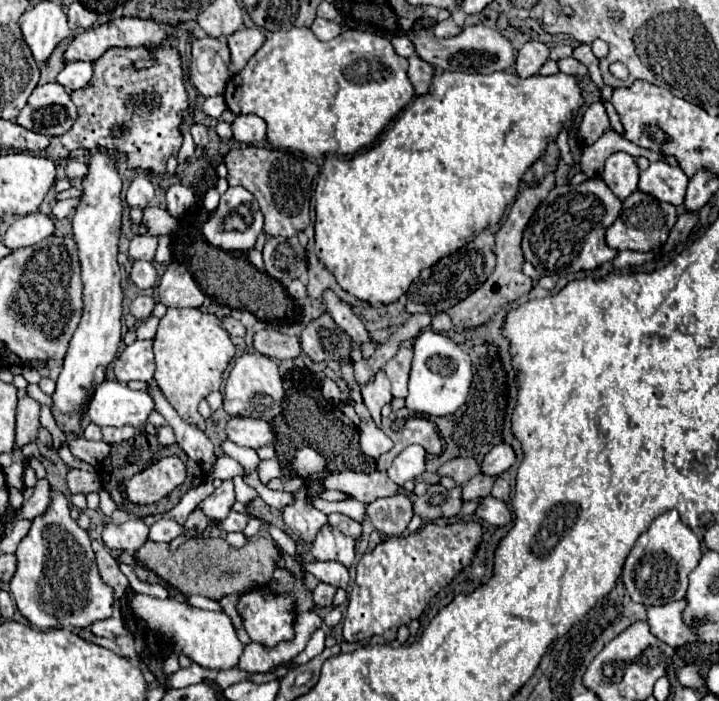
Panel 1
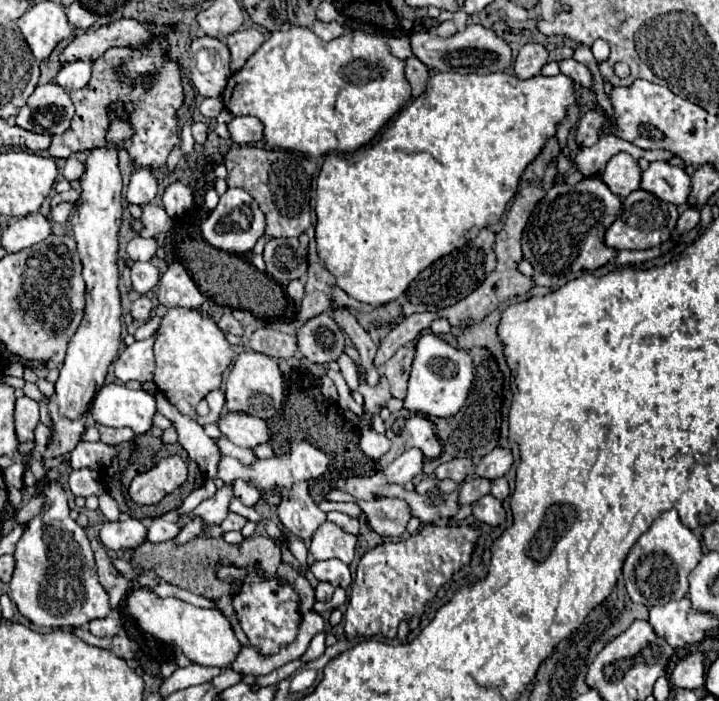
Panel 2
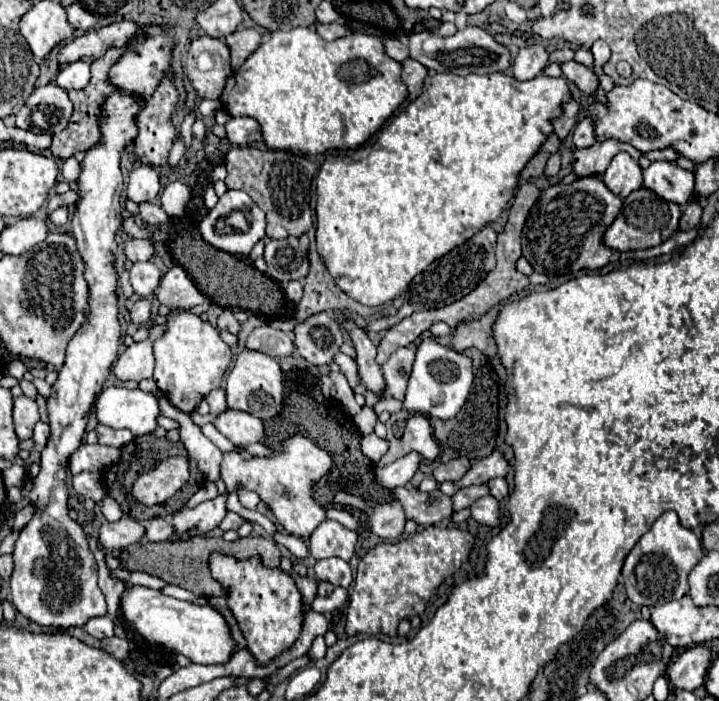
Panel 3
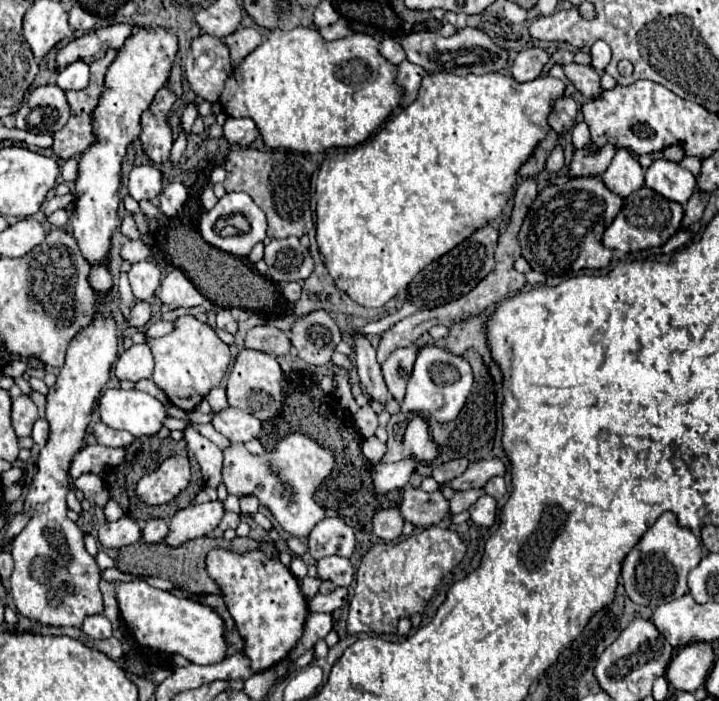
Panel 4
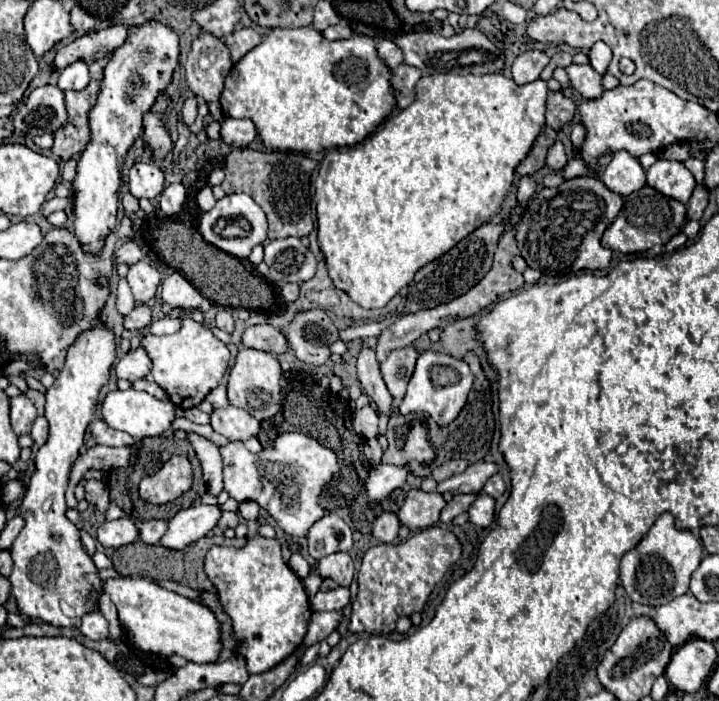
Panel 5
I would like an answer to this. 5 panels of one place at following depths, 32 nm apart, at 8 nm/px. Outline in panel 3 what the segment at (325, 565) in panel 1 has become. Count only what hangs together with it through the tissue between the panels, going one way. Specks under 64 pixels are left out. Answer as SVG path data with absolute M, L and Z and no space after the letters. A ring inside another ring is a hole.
M324 558L324 560L318 560L316 566L316 578L318 580L326 580L326 582L332 582L336 586L342 586L342 588L348 588L350 582L352 582L352 568L346 560L342 558Z

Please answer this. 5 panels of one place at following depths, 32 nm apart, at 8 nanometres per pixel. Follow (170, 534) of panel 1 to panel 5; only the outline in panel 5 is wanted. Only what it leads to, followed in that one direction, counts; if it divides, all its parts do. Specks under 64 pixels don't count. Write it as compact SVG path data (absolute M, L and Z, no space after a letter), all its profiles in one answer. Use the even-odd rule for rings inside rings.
M146 520L146 522L140 524L138 532L140 532L140 540L144 544L156 544L162 538L162 534L166 532L166 522L162 522L162 520Z

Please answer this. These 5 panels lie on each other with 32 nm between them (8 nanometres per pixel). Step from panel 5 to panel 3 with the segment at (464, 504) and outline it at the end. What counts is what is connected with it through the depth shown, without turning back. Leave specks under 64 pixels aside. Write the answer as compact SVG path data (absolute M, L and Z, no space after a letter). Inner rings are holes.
M476 484L476 486L468 486L468 488L462 488L454 494L452 498L452 504L454 504L454 512L460 512L462 508L468 508L472 506L478 498L486 496L488 494L488 488L486 484Z

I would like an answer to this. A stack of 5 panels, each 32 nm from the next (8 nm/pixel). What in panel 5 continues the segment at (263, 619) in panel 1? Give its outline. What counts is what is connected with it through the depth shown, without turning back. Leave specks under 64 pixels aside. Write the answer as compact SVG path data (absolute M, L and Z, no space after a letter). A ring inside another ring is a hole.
M248 538L242 548L212 546L204 558L204 570L232 620L232 634L238 642L236 654L246 660L250 674L272 670L302 644L312 616L310 598L302 578L284 562L278 538Z

